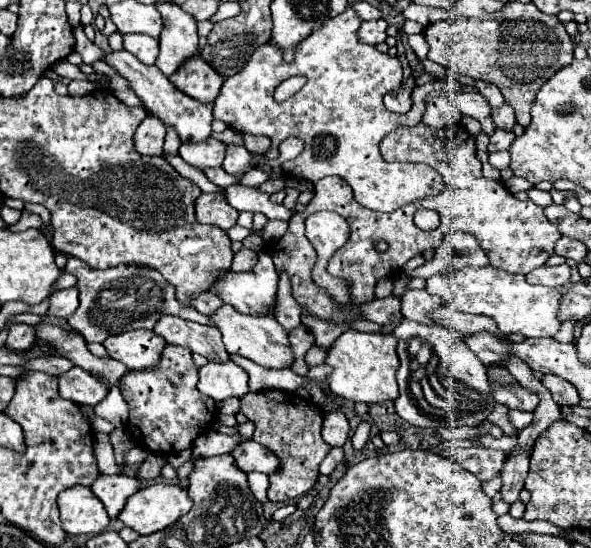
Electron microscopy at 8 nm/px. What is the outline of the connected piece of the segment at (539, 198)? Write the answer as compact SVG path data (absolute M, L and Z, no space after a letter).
M531 188L527 194L529 194L529 200L533 200L533 202L535 202L537 206L541 206L541 208L547 208L547 206L553 204L549 192L541 192L541 190L537 190L537 188Z

